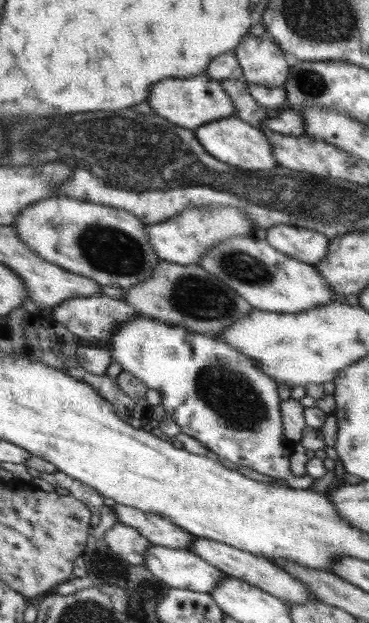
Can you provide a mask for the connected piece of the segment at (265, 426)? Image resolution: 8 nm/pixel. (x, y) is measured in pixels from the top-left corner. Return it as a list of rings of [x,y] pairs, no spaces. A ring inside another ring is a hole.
[[[137,316],[121,324],[108,337],[105,348],[110,352],[112,361],[116,361],[124,371],[138,377],[147,384],[148,389],[161,393],[161,404],[166,410],[166,419],[180,425],[185,435],[201,441],[202,445],[209,447],[213,453],[223,455],[225,459],[239,466],[245,465],[263,475],[284,479],[291,488],[307,490],[314,484],[315,478],[296,478],[290,472],[290,457],[299,446],[284,434],[278,382],[258,368],[256,359],[239,353],[232,345],[221,341],[213,334],[170,326],[147,316]]]

